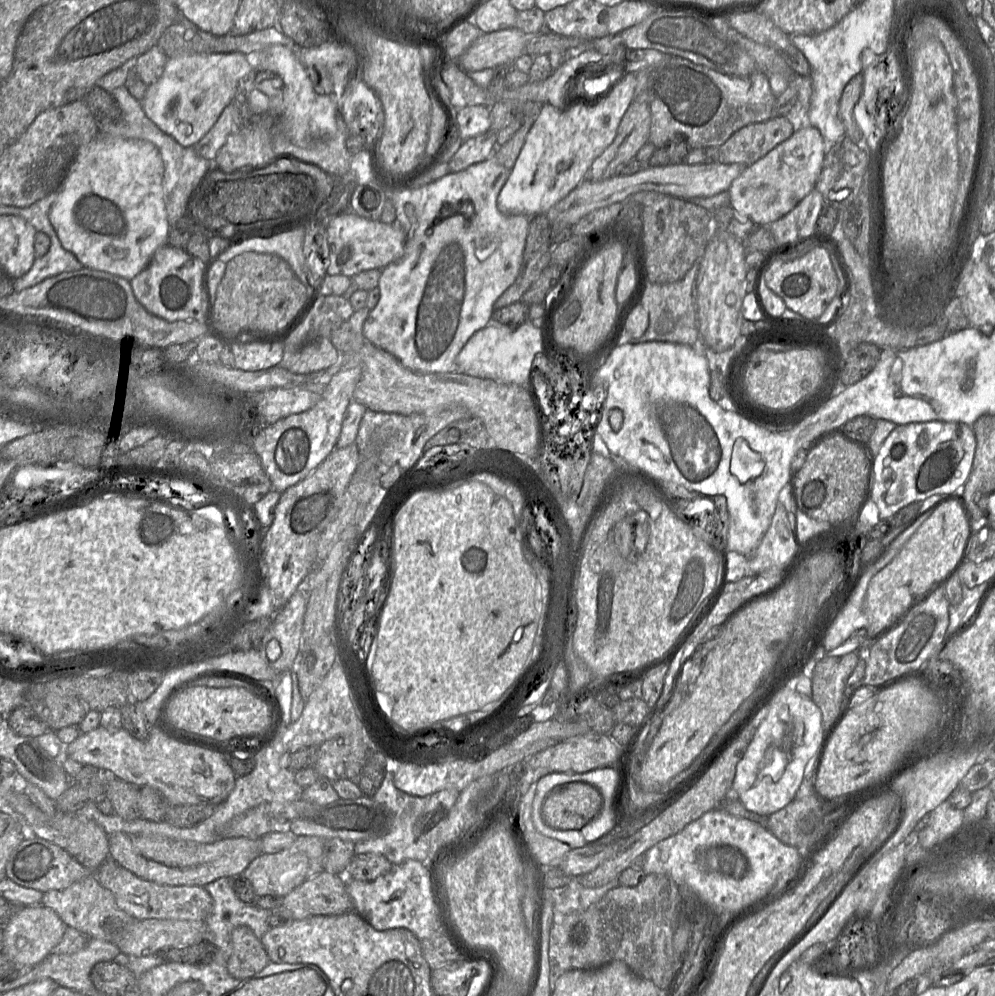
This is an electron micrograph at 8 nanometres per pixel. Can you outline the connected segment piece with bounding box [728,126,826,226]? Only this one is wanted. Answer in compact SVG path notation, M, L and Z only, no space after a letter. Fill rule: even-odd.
M813 126L797 129L790 138L778 144L754 164L747 166L732 182L728 189L731 206L758 226L771 224L794 209L815 188L825 157L824 140L820 131Z

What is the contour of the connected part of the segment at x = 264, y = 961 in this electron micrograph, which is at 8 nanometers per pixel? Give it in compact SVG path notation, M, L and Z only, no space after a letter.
M247 926L236 927L231 935L231 954L227 969L234 978L244 980L253 977L270 962L260 939Z

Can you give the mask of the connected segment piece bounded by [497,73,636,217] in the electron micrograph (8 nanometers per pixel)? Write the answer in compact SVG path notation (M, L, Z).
M627 73L607 91L594 106L575 104L557 109L549 103L542 105L539 115L528 132L509 177L497 197L497 207L504 214L524 214L528 217L545 215L547 211L575 189L593 161L613 142L619 123L634 100L635 73Z

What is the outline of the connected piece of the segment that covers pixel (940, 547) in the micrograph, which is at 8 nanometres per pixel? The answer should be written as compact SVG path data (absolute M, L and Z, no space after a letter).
M962 501L943 503L930 514L894 559L870 580L864 599L866 635L890 624L909 607L915 596L923 593L954 568L965 555L970 536L970 522Z

